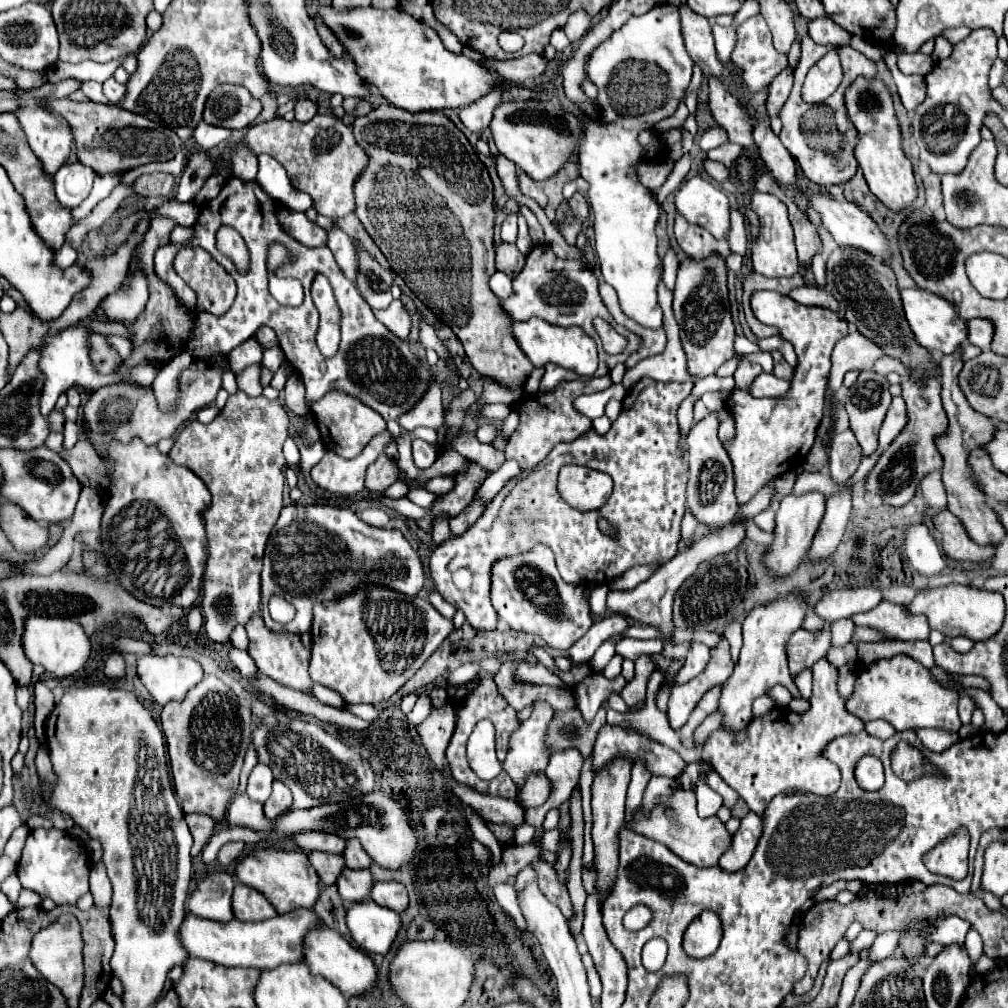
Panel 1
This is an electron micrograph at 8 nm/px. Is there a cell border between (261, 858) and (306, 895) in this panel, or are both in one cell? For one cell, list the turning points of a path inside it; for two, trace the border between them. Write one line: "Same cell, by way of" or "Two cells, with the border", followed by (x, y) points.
Same cell, by way of (307, 894)

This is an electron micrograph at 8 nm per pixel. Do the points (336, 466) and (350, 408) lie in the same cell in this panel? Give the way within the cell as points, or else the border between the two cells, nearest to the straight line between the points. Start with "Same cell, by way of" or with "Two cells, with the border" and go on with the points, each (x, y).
Two cells, with the border (327, 450), (348, 459), (357, 458), (376, 435), (387, 430)

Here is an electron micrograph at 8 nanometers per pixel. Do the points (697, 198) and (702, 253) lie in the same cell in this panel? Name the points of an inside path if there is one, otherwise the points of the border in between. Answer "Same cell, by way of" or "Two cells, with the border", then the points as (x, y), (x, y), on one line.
Two cells, with the border (677, 212), (680, 212), (690, 223), (703, 227), (704, 229), (706, 229), (706, 231), (709, 231), (718, 241), (724, 239)

